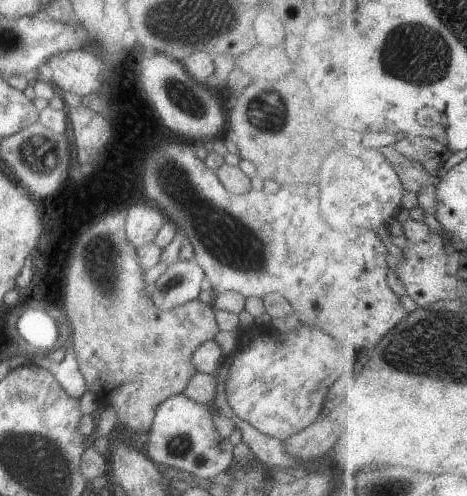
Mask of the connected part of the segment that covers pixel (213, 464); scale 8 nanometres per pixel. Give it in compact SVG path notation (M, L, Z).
M183 393L168 397L156 407L150 432L143 442L145 456L155 465L188 472L197 479L213 480L226 473L234 464L234 445L215 431L211 410L213 408L196 404Z

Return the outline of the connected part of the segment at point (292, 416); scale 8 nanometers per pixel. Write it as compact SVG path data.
M301 324L285 332L274 330L270 325L241 329L237 342L235 357L229 366L224 385L227 404L240 420L281 443L304 427L316 422L327 411L327 408L321 408L321 406L323 406L329 384L345 376L351 376L351 378L357 376L355 360L361 360L357 358L360 351L355 346L339 345L331 339L331 336L320 332L317 328Z

